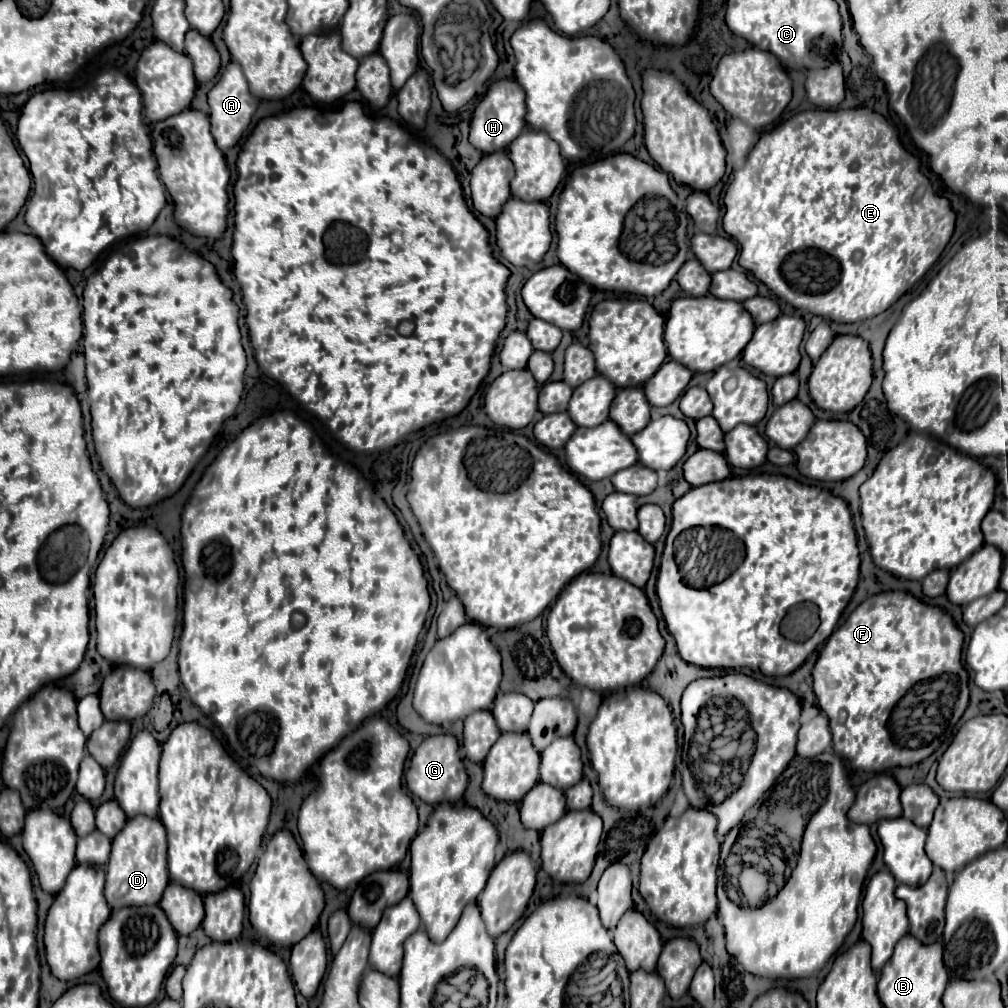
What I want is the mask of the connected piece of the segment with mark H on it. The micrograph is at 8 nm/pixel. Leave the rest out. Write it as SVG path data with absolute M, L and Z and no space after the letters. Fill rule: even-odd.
M506 77L494 81L482 101L476 105L472 119L470 119L470 143L480 149L482 153L492 153L498 149L508 149L508 143L516 139L516 135L526 125L526 107L524 107L524 89L518 81Z

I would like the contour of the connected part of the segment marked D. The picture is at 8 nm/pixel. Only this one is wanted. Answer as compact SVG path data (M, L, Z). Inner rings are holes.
M136 815L126 821L122 831L112 839L112 853L106 865L104 895L112 909L128 905L158 903L164 887L168 885L166 867L166 831L160 819L148 815Z

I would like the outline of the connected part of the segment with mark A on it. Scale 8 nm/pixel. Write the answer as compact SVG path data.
M230 61L226 67L220 69L216 85L208 91L208 105L210 105L212 137L216 139L216 145L226 153L244 135L244 131L248 129L248 125L252 121L256 105L258 105L258 99L252 97L252 93L248 89L248 83L244 79L242 67L236 61Z

